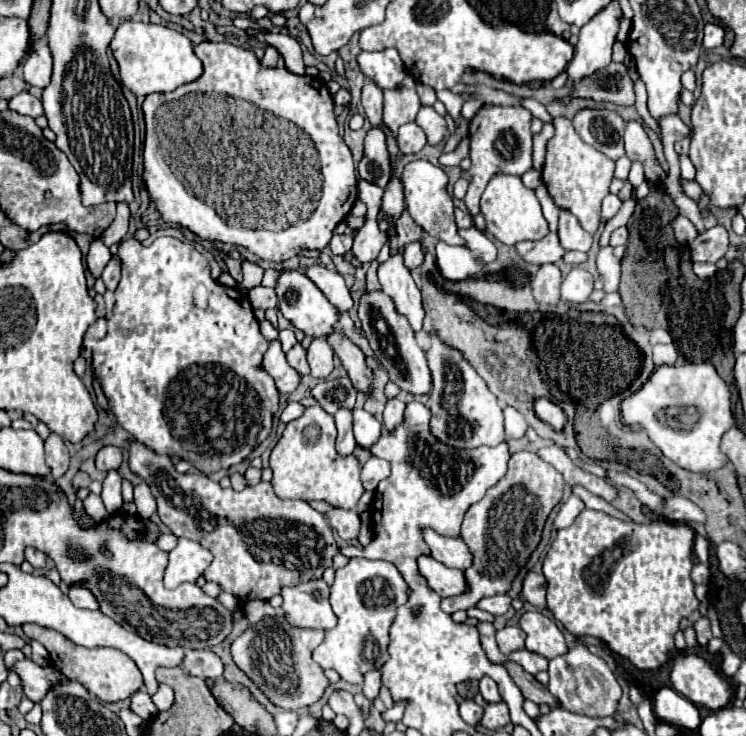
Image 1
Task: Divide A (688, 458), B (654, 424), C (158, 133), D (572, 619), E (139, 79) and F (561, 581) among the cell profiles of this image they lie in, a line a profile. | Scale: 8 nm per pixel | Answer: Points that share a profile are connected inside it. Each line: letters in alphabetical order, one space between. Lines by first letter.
A B
C
D F
E

